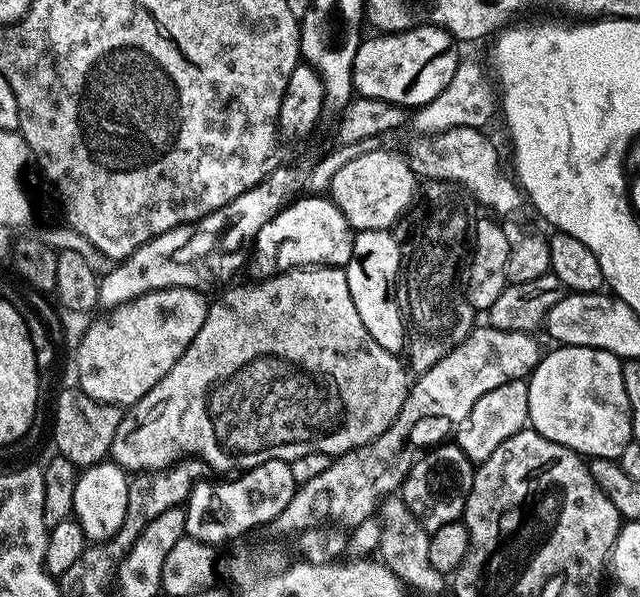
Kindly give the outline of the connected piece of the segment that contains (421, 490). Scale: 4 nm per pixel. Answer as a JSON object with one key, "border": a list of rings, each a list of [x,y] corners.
{"border":[[[443,442],[423,451],[414,460],[412,470],[408,470],[400,489],[402,501],[429,533],[440,530],[440,526],[461,521],[472,490],[474,469],[475,465],[458,449],[457,443]]]}

